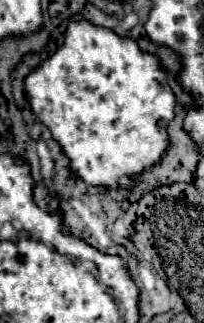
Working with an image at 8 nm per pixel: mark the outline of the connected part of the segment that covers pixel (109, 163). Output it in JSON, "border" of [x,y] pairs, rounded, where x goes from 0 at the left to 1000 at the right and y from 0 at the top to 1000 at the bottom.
{"border":[[[358,50],[319,93],[319,136],[260,173],[172,204],[113,248],[123,297],[152,347],[250,402],[338,489],[348,545],[397,551],[436,576],[515,588],[652,588],[672,551],[750,520],[828,464],[819,384],[858,365],[868,303],[828,266],[828,229],[750,167],[691,161],[672,124],[603,118],[534,87],[466,80],[397,50]]]}

